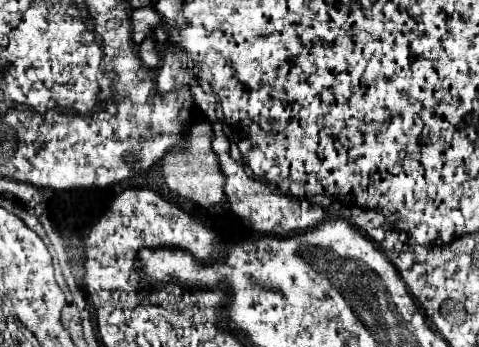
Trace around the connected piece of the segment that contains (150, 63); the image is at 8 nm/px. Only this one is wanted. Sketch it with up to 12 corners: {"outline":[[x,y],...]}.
{"outline":[[154,39],[140,45],[140,59],[146,67],[156,67],[160,53]]}

